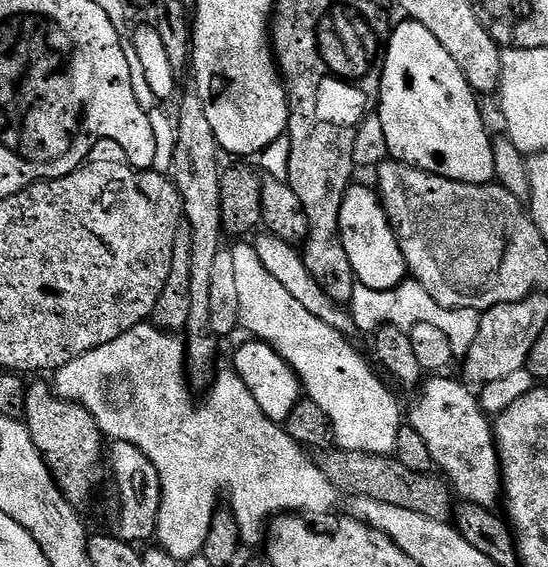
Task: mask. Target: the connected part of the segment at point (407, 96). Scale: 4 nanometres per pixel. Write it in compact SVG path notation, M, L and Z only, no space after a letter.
M403 20L392 29L377 103L387 152L392 159L455 182L478 186L494 183L493 138L487 135L478 101L461 68L457 68L457 60L441 48L437 36L425 24Z

